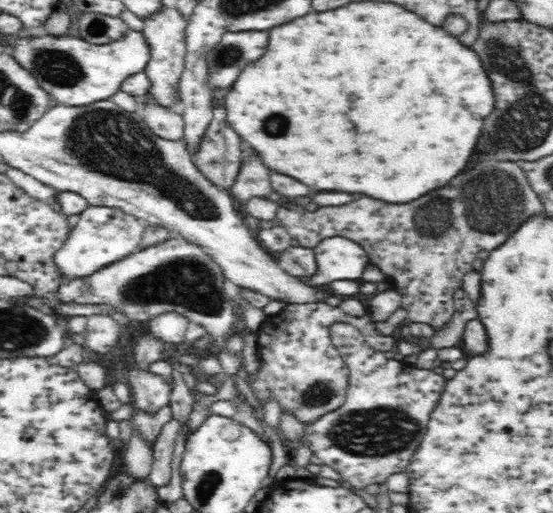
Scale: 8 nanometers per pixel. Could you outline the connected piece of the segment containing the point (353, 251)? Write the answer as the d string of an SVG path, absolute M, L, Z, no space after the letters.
M333 236L313 248L319 263L319 274L311 280L303 280L307 287L317 288L333 280L360 280L370 263L367 251L356 242Z

